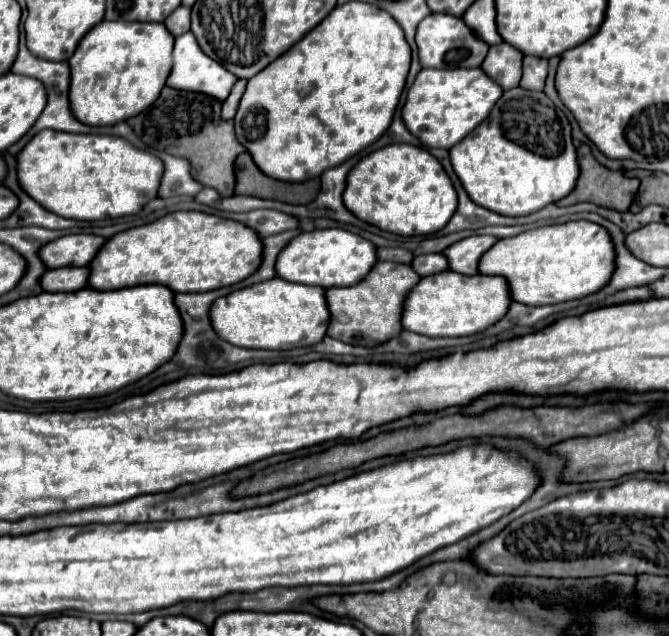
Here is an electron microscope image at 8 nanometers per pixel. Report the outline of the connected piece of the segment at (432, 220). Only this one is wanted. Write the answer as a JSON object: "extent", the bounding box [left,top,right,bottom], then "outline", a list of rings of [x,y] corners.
{"extent":[344,144,456,237],"outline":[[[388,144],[364,156],[350,170],[344,204],[356,218],[380,230],[424,237],[442,230],[450,220],[456,208],[456,190],[442,164],[428,150],[412,144]]]}

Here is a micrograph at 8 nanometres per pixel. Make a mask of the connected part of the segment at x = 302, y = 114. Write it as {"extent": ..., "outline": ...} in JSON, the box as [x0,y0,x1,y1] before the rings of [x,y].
{"extent":[234,2,410,182],"outline":[[[346,2],[346,4],[340,4],[340,6],[336,6],[330,12],[330,16],[326,16],[326,20],[322,20],[322,24],[318,24],[298,44],[294,44],[294,48],[290,48],[286,54],[282,54],[278,60],[274,60],[274,64],[270,64],[270,68],[264,68],[262,72],[258,72],[258,76],[254,76],[248,82],[246,92],[244,92],[242,100],[240,100],[238,114],[234,118],[234,122],[236,122],[236,136],[246,146],[246,150],[252,154],[256,166],[264,174],[268,174],[270,178],[284,180],[284,182],[304,182],[304,180],[316,178],[324,170],[334,168],[334,166],[346,162],[348,158],[356,156],[358,152],[362,152],[364,148],[374,144],[388,130],[388,126],[392,122],[392,116],[396,112],[400,94],[404,90],[408,70],[410,70],[410,46],[404,40],[402,28],[398,26],[398,22],[388,12],[382,12],[380,8],[376,8],[372,4],[366,4],[366,2]]]}

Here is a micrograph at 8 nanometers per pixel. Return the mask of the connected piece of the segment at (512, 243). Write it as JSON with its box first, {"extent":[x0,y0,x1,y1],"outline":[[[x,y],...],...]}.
{"extent":[478,220,616,306],"outline":[[[576,220],[502,238],[482,258],[478,268],[484,275],[504,276],[510,284],[512,300],[542,306],[584,298],[602,290],[614,274],[614,262],[616,248],[606,228],[588,220]]]}

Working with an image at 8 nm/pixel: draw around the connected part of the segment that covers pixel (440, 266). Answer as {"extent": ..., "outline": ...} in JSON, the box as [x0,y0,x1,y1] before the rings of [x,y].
{"extent":[412,254,450,276],"outline":[[[422,254],[422,256],[416,256],[416,258],[412,260],[412,268],[414,268],[420,276],[432,276],[432,274],[450,270],[448,260],[446,260],[446,256],[442,256],[442,254]]]}

